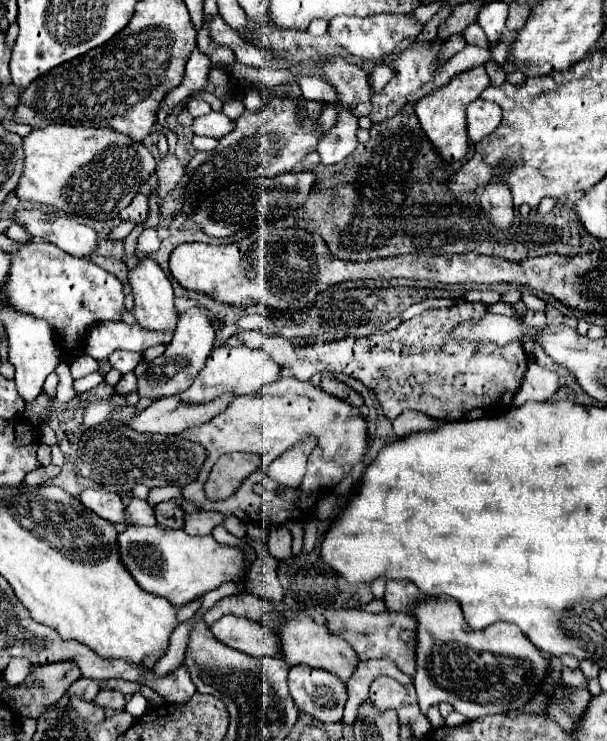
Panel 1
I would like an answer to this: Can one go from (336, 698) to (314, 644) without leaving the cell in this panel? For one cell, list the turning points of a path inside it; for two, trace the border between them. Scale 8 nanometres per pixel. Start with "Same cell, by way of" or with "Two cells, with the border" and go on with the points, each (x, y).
Two cells, with the border (289, 667), (306, 665), (310, 668), (326, 670), (326, 672), (335, 674), (342, 682), (346, 683)

